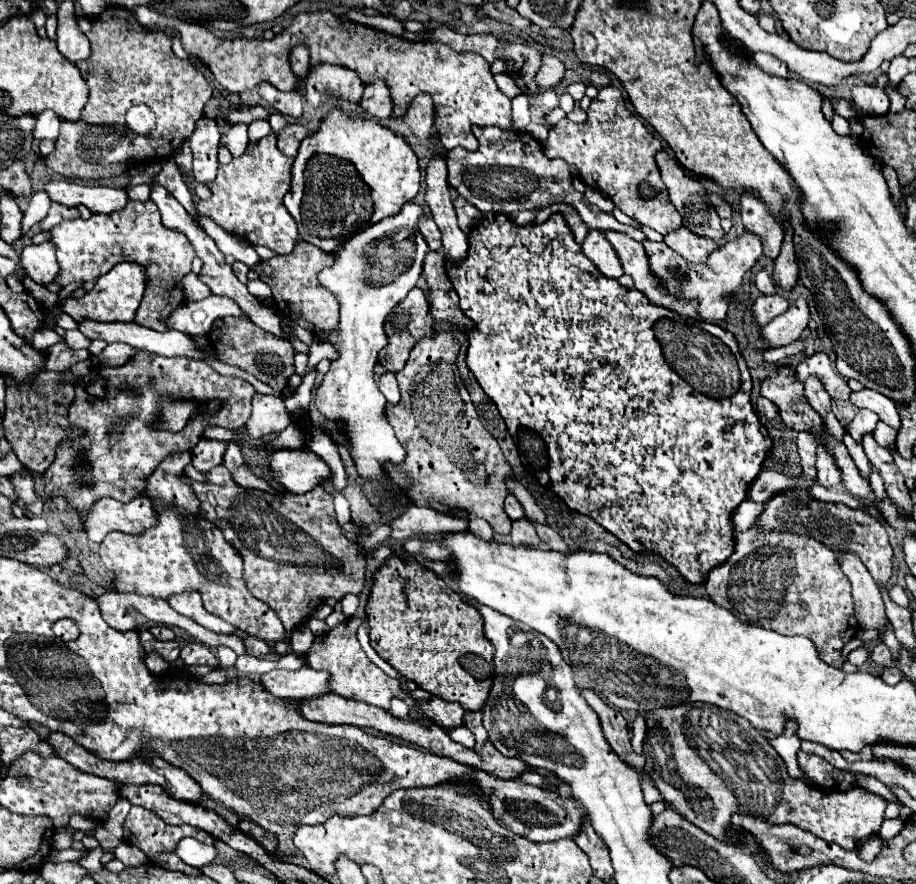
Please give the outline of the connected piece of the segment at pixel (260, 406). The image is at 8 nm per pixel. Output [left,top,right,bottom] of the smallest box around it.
[246,393,308,439]

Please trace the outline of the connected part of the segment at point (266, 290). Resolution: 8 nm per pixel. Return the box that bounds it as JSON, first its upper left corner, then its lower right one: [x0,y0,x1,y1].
[248,279,272,299]

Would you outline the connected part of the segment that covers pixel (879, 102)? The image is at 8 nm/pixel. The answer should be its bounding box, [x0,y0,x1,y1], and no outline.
[852,85,890,115]

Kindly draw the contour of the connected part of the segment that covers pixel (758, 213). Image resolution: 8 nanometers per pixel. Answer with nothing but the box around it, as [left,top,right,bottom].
[740,197,784,259]

